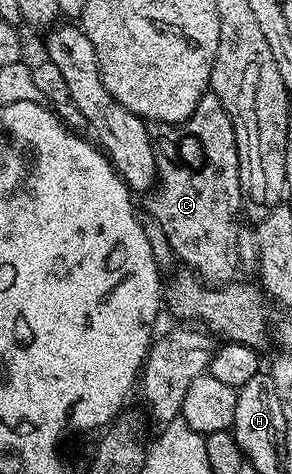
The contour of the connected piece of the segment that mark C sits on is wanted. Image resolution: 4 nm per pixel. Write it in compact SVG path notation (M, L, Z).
M204 93L198 100L196 111L183 125L160 124L155 127L152 147L156 150L158 189L147 195L147 213L162 226L173 255L181 258L200 282L217 288L227 285L237 277L236 270L241 269L240 253L236 247L236 217L242 207L242 195L236 137L226 108L222 108L216 94Z

